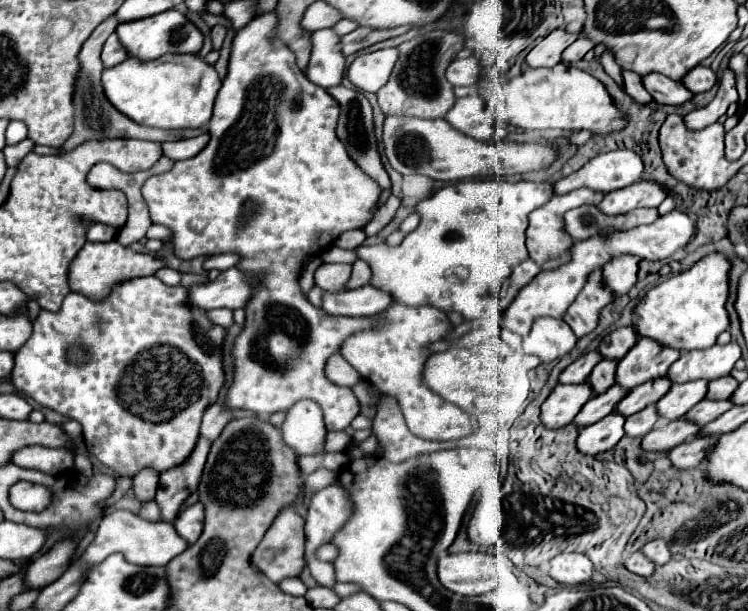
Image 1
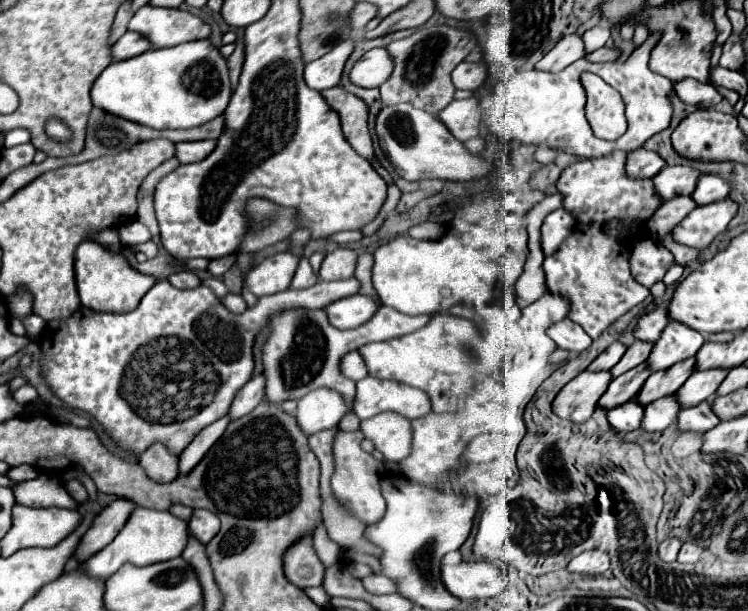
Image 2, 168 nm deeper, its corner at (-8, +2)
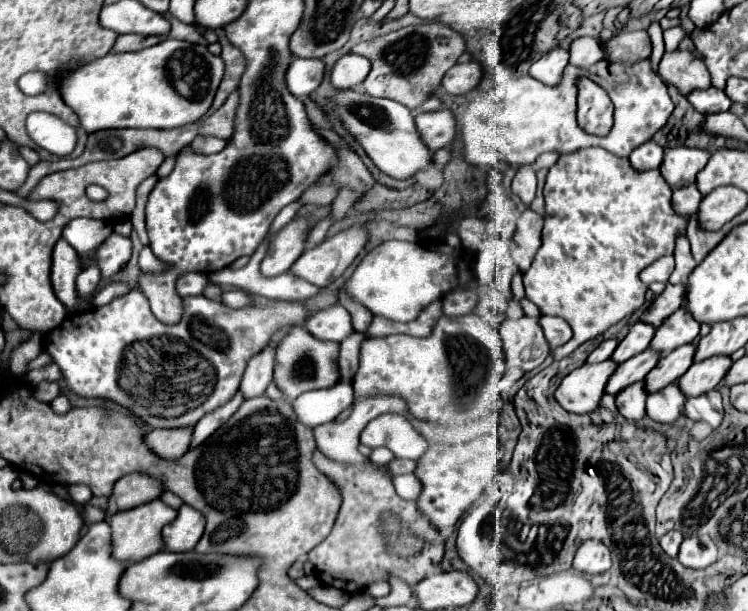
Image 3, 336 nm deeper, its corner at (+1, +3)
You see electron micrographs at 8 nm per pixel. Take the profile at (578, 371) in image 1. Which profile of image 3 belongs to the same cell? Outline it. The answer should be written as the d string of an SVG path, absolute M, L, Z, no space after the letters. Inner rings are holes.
M610 338L610 340L604 340L590 356L588 356L588 364L598 364L598 362L604 362L604 360L608 360L610 356L612 356L612 352L616 350L616 346L618 346L618 340L616 338Z

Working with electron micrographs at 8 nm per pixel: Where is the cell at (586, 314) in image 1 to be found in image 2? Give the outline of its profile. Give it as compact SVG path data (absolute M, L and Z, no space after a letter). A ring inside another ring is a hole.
M625 151L575 161L563 169L557 181L557 191L563 195L563 209L575 217L575 229L563 245L543 261L545 285L549 292L569 299L567 319L581 325L591 339L597 339L611 323L649 295L649 289L633 279L629 257L633 241L645 229L645 223L653 217L659 205L663 205L663 199L655 191L651 179L631 179L625 171L625 161ZM611 221L627 225L631 239L609 235L607 225Z

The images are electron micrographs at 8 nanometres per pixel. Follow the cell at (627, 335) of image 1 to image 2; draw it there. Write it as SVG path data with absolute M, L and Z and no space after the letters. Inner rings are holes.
M657 307L655 311L643 315L643 317L637 321L637 327L635 327L633 333L635 333L635 337L641 339L641 341L651 341L651 343L655 343L667 323L669 323L667 309L665 309L665 307Z

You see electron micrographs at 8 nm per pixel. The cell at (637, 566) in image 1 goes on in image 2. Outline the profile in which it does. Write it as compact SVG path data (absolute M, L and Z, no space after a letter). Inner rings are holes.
M671 537L671 539L665 539L661 545L659 545L659 557L663 559L663 561L667 561L667 563L671 563L671 561L675 561L677 559L677 553L679 553L679 549L681 549L681 541L679 539L675 539L675 537Z

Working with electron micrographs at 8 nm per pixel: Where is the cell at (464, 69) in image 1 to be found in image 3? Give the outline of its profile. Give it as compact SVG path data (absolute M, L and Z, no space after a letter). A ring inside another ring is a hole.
M476 60L466 64L456 64L446 72L442 86L448 94L466 94L478 86L480 76L482 76L482 66Z

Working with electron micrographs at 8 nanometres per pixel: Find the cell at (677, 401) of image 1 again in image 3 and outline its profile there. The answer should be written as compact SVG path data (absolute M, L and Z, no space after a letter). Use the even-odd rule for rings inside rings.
M712 356L708 360L694 362L692 368L688 368L686 374L682 374L682 378L678 380L678 388L682 388L682 394L686 398L710 392L722 382L730 366L732 366L730 356Z

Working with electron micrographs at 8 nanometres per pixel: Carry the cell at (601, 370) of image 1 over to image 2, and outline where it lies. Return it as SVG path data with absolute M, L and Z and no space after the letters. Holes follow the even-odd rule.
M635 341L635 343L625 351L625 357L611 369L611 375L617 377L617 375L621 375L623 371L629 371L629 369L637 367L639 363L647 361L651 349L653 349L651 343L647 343L647 341Z

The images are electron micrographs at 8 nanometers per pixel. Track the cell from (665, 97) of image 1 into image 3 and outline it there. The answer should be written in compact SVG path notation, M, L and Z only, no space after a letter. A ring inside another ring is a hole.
M706 88L706 90L694 90L690 92L690 96L686 96L690 100L690 104L694 104L694 108L702 114L714 114L714 112L724 112L730 108L730 100L726 98L724 90L718 88Z

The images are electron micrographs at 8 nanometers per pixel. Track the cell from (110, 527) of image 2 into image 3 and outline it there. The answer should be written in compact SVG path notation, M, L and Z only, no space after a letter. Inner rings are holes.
M128 474L114 484L114 490L108 498L106 514L114 516L116 512L136 508L140 504L156 500L160 494L162 494L162 490L154 482L154 478L144 476L144 474Z

